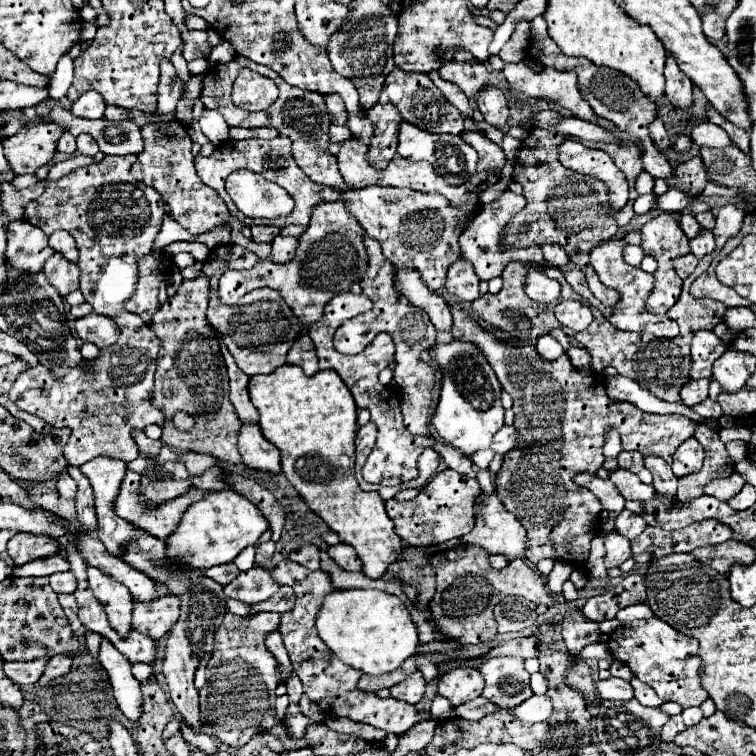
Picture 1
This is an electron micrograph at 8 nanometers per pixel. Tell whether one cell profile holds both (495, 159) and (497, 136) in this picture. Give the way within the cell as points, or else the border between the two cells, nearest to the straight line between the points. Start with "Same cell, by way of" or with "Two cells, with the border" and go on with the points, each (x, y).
Two cells, with the border (473, 128), (486, 133), (486, 136), (492, 142), (495, 142), (495, 145), (502, 148)

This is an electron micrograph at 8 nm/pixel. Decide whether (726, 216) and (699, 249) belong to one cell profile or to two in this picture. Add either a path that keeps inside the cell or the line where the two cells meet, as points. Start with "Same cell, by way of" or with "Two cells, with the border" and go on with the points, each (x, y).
Two cells, with the border (712, 230), (716, 243), (715, 252)

